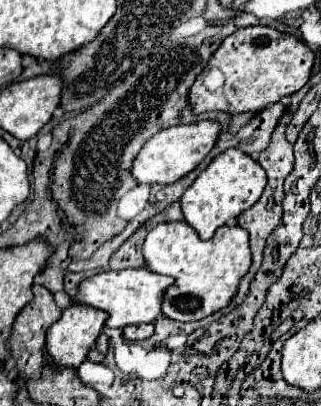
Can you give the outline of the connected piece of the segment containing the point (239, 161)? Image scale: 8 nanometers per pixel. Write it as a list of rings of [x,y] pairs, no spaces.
[[[229,148],[223,154],[219,154],[191,184],[191,188],[185,190],[181,198],[181,210],[185,214],[185,220],[195,232],[201,236],[201,240],[213,238],[215,230],[225,226],[229,220],[237,218],[241,212],[251,208],[263,194],[263,188],[267,184],[265,170],[245,152],[237,148]]]

